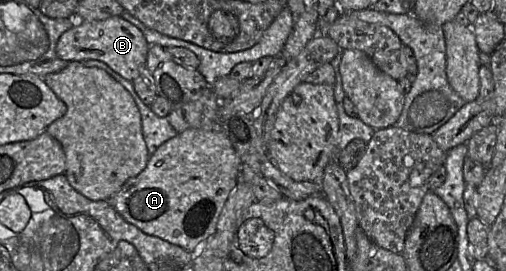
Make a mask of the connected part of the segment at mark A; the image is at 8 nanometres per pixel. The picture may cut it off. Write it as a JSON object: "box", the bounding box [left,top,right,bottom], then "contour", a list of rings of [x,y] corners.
{"box":[108,128,240,253],"contour":[[[190,128],[161,144],[150,155],[145,169],[127,180],[108,201],[124,220],[142,232],[196,253],[214,233],[239,172],[240,159],[224,131]]]}

